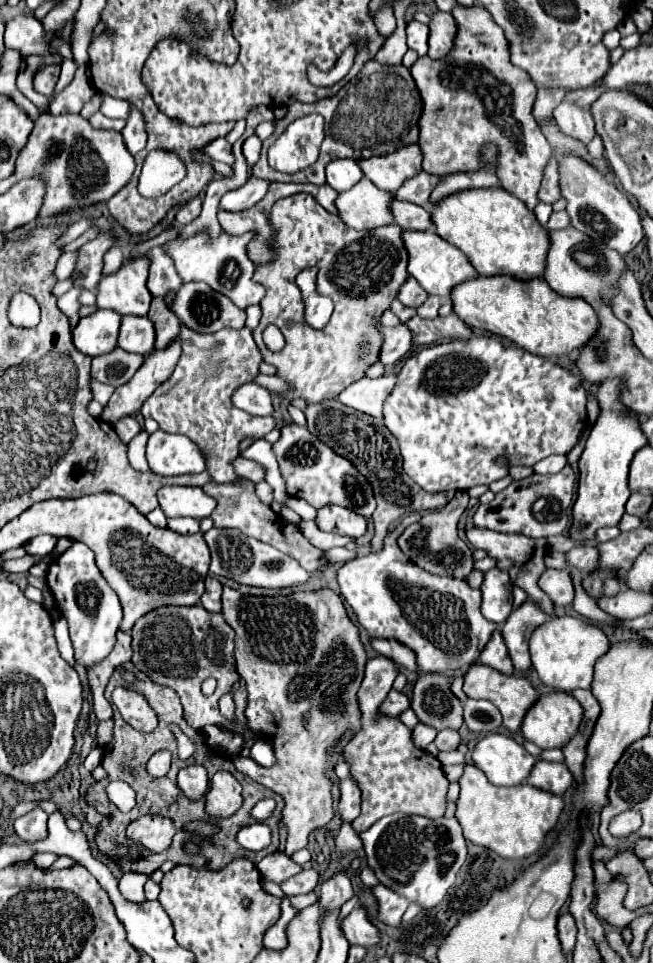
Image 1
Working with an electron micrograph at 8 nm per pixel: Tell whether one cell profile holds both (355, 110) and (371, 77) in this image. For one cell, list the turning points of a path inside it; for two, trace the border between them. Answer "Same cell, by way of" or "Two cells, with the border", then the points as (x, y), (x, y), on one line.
Same cell, by way of (364, 91)

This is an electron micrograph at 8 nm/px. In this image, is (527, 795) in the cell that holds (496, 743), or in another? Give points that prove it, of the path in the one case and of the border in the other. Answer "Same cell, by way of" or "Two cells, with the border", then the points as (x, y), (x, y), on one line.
Two cells, with the border (474, 764), (486, 774), (488, 781), (494, 785), (518, 786), (526, 782)

